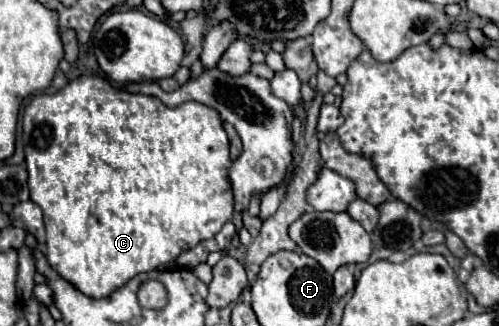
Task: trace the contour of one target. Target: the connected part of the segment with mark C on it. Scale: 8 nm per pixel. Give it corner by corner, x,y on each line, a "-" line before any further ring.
81,75
69,81
61,91
53,95
35,95
23,111
23,145
25,145
25,167
29,173
31,201
43,209
45,229
47,229
47,261
49,265
71,285
75,285
83,295
93,299
103,299
127,283
137,273
159,269
161,265
171,265
175,259
197,243
211,239
233,215
233,197
227,181
229,167
229,141
223,131
221,119
215,109
201,103
189,101
179,107
167,107
153,95
131,93
127,89
115,87
99,75

